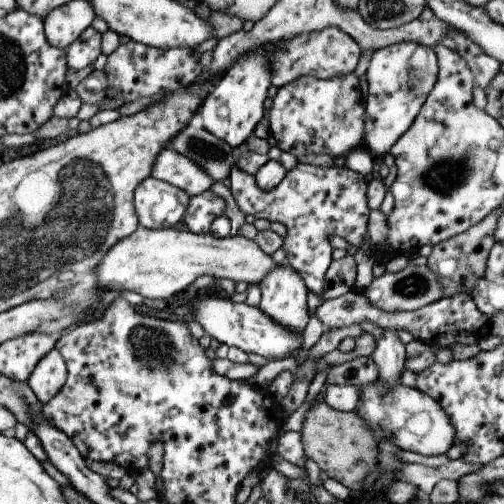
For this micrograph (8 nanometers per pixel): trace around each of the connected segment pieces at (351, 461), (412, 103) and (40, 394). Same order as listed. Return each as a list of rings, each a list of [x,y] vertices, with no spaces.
[[[317,399],[313,402],[307,412],[299,432],[303,454],[317,464],[319,470],[326,472],[329,478],[340,482],[351,492],[360,493],[363,490],[363,480],[377,465],[378,450],[377,440],[372,435],[371,429],[364,423],[364,420],[353,411],[338,411],[331,408],[323,400]]]
[[[401,41],[373,50],[365,70],[367,96],[364,100],[364,137],[362,148],[375,159],[385,156],[392,144],[411,125],[424,98],[436,81],[438,71],[435,53],[431,47]]]
[[[53,348],[35,365],[26,383],[42,406],[59,392],[65,379],[65,361],[59,351]]]

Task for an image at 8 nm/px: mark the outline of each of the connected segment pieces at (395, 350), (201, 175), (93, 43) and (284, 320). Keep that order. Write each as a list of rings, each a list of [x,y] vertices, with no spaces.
[[[385,329],[383,334],[376,339],[376,345],[370,357],[377,369],[378,377],[376,382],[382,385],[397,385],[404,369],[404,344],[398,340],[396,331]]]
[[[164,147],[152,164],[150,176],[172,184],[188,197],[205,192],[215,183],[203,167]]]
[[[89,25],[67,48],[64,57],[68,68],[81,70],[89,66],[100,52],[100,36]]]
[[[276,264],[259,282],[261,312],[278,325],[302,334],[308,313],[305,296],[308,290],[289,264]]]

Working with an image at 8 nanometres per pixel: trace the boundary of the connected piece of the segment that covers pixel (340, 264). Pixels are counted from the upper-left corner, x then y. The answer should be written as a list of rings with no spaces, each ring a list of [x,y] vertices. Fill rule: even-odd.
[[[345,255],[338,260],[331,260],[323,277],[321,300],[334,299],[351,291],[355,275],[356,266],[352,256]]]

